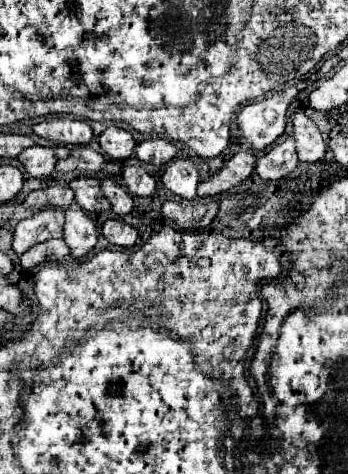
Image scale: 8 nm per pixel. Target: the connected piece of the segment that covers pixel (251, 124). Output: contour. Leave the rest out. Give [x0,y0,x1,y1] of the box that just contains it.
[237,90,298,150]

